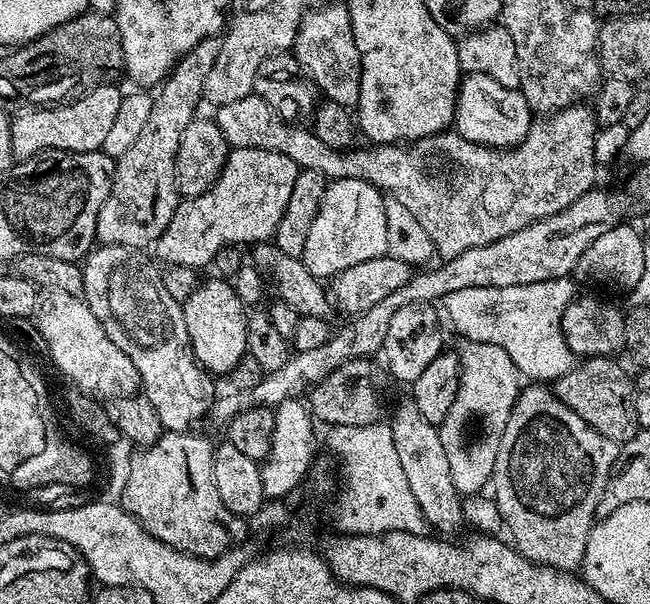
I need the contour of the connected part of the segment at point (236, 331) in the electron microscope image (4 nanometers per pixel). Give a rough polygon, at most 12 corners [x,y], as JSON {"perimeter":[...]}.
{"perimeter":[[224,278],[182,304],[196,360],[228,374],[248,352],[249,313]]}

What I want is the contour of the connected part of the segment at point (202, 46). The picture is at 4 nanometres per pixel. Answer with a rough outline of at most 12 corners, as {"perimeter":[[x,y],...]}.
{"perimeter":[[207,36],[159,85],[118,157],[101,245],[147,249],[182,197],[176,155],[222,50]]}

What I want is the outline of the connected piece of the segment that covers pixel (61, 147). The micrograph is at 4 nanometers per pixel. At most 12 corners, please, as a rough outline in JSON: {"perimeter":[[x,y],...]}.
{"perimeter":[[103,84],[75,102],[11,117],[17,161],[98,152],[122,92]]}

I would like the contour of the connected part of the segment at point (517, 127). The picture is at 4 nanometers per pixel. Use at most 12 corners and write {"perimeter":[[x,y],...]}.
{"perimeter":[[467,73],[457,136],[507,150],[532,129],[519,88]]}

